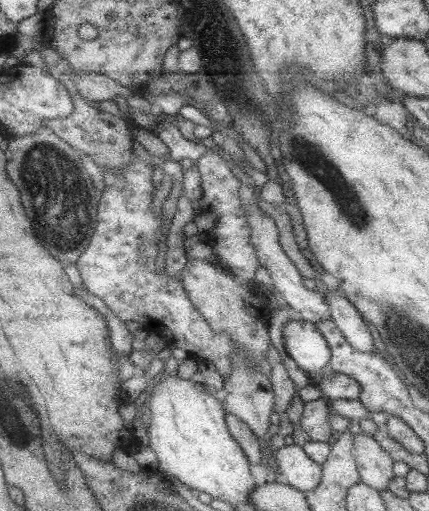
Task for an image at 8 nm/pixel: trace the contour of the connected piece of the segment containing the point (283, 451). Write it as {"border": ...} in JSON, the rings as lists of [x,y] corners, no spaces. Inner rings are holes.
{"border":[[[296,444],[278,448],[275,463],[282,481],[298,491],[307,492],[320,484],[321,464],[312,461]]]}

